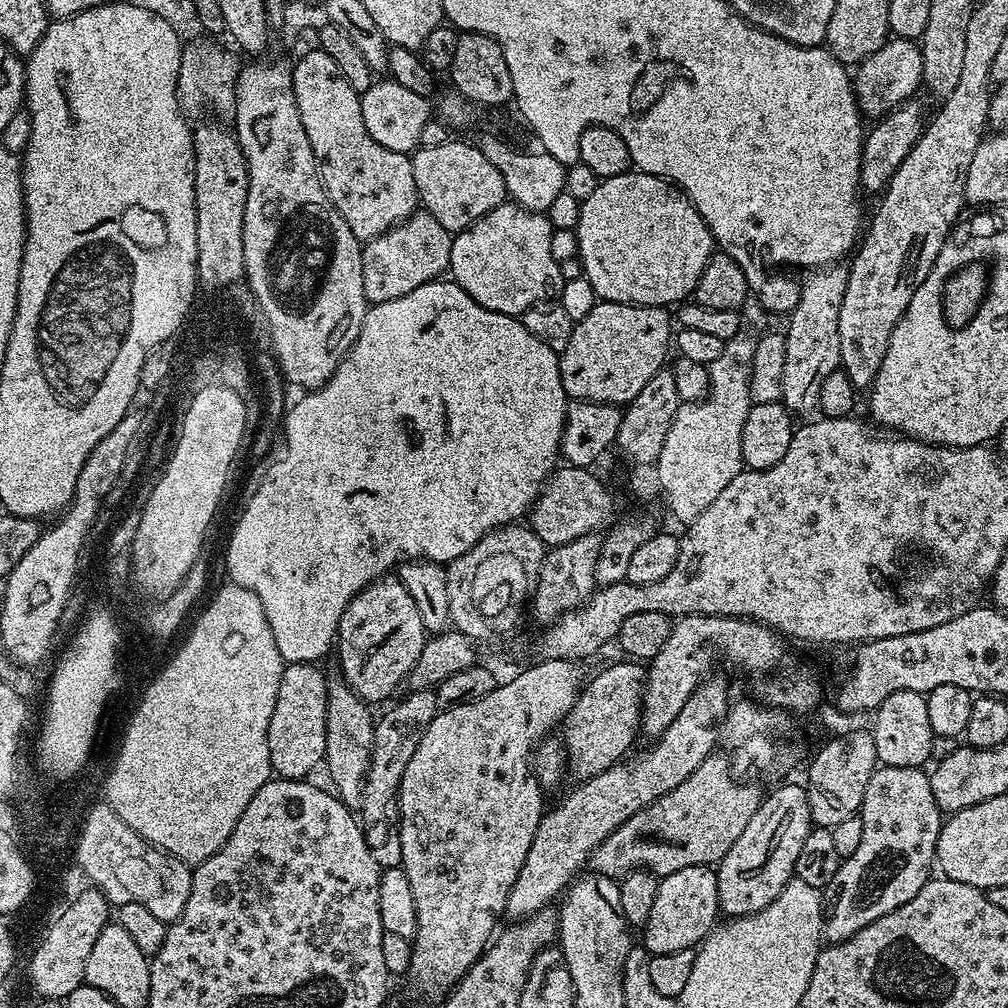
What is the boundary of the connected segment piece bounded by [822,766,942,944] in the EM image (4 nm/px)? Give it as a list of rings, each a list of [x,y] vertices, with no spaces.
[[[880,766],[866,786],[866,798],[862,798],[859,816],[862,818],[862,843],[854,854],[843,857],[838,874],[823,889],[824,927],[822,936],[828,944],[841,944],[846,938],[858,934],[862,926],[870,926],[882,914],[906,906],[924,883],[930,879],[931,868],[936,859],[936,843],[942,823],[942,813],[934,802],[934,793],[930,790],[930,778],[924,768],[906,766]]]

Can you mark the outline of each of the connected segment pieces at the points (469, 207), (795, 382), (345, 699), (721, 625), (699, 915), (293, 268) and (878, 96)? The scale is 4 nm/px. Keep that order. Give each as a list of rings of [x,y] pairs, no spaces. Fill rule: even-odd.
[[[449,138],[440,146],[420,146],[415,151],[411,153],[411,158],[419,203],[423,211],[438,218],[448,232],[461,232],[505,203],[508,196],[506,182],[497,166],[476,148],[475,143],[463,144],[460,140]]]
[[[843,263],[826,264],[807,273],[804,285],[798,288],[796,304],[787,317],[785,361],[782,367],[780,400],[793,414],[816,412],[822,382],[840,368],[838,346],[838,314],[842,314],[842,298],[846,298],[848,269]]]
[[[332,678],[328,681],[326,694],[326,750],[324,764],[328,768],[328,776],[332,779],[331,787],[349,806],[359,805],[360,796],[364,793],[364,779],[372,757],[374,715],[369,705],[361,700],[351,686],[343,678]]]
[[[681,616],[672,625],[666,646],[646,668],[644,705],[640,707],[640,727],[643,735],[659,737],[678,718],[678,710],[686,706],[686,698],[694,694],[700,681],[717,667],[723,656],[736,668],[755,674],[772,674],[781,667],[784,644],[780,633],[754,620],[738,616]]]
[[[703,864],[686,866],[686,870],[674,870],[674,874],[659,877],[658,894],[654,894],[654,907],[650,910],[650,918],[646,918],[642,926],[642,947],[653,956],[696,948],[717,927],[716,916],[720,915],[715,867]]]
[[[289,61],[273,64],[247,64],[236,79],[234,135],[248,167],[249,193],[246,194],[244,229],[244,275],[260,313],[268,319],[275,353],[283,379],[311,390],[325,384],[362,330],[370,302],[364,297],[362,278],[362,241],[346,226],[342,214],[330,202],[316,167],[310,138],[298,118],[294,82]]]
[[[889,38],[882,50],[874,50],[874,54],[863,60],[854,72],[856,100],[860,103],[861,113],[868,118],[885,116],[905,100],[913,99],[923,84],[922,54],[915,40]]]

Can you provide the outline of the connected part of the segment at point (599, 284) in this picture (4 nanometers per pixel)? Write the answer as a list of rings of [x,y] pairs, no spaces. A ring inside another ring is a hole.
[[[629,170],[617,176],[603,177],[597,183],[594,194],[590,198],[580,201],[580,213],[574,229],[576,235],[576,248],[580,251],[579,267],[582,269],[582,276],[588,280],[590,286],[596,291],[597,297],[601,301],[609,300],[615,304],[647,304],[649,306],[676,306],[687,301],[693,295],[698,286],[698,278],[706,266],[706,262],[712,257],[714,251],[714,241],[702,214],[690,202],[690,198],[685,192],[680,191],[676,185],[668,180],[663,180],[661,176],[655,176],[649,172],[639,170]]]

